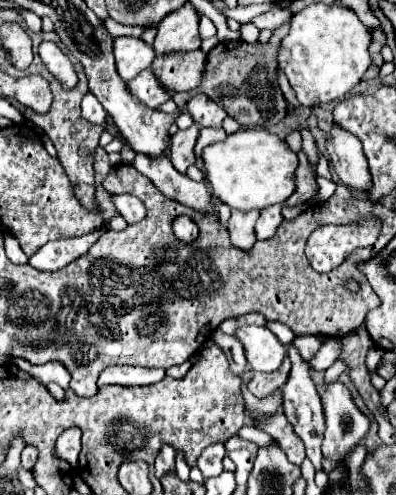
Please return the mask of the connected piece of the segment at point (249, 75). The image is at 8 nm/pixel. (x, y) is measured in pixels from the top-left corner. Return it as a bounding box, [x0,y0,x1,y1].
[197,23,289,129]

